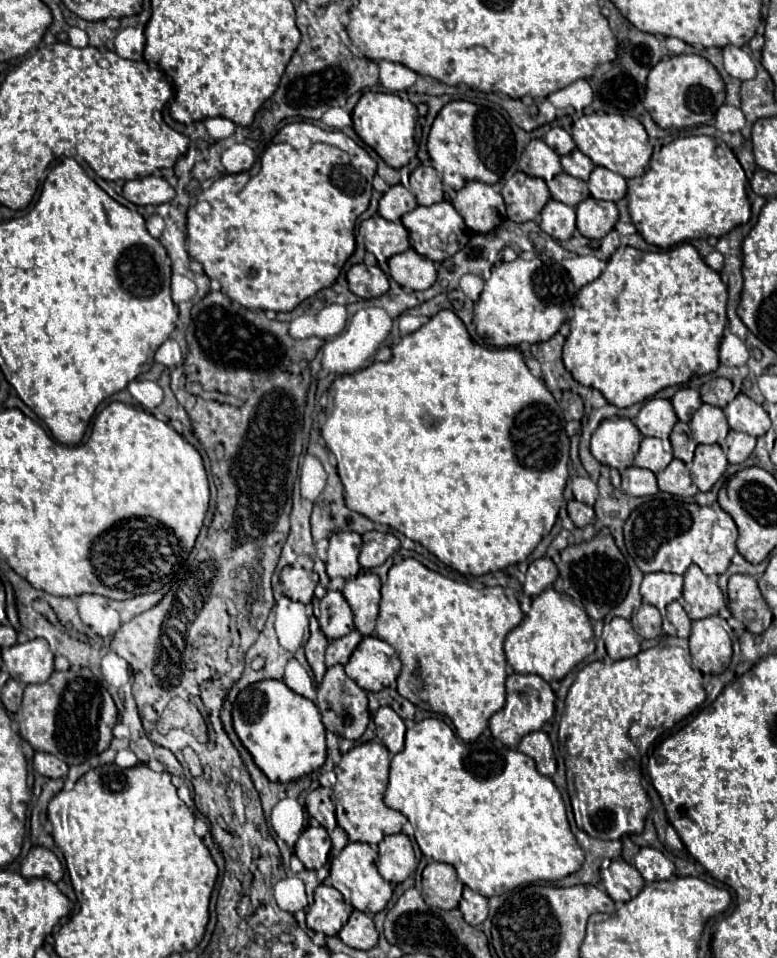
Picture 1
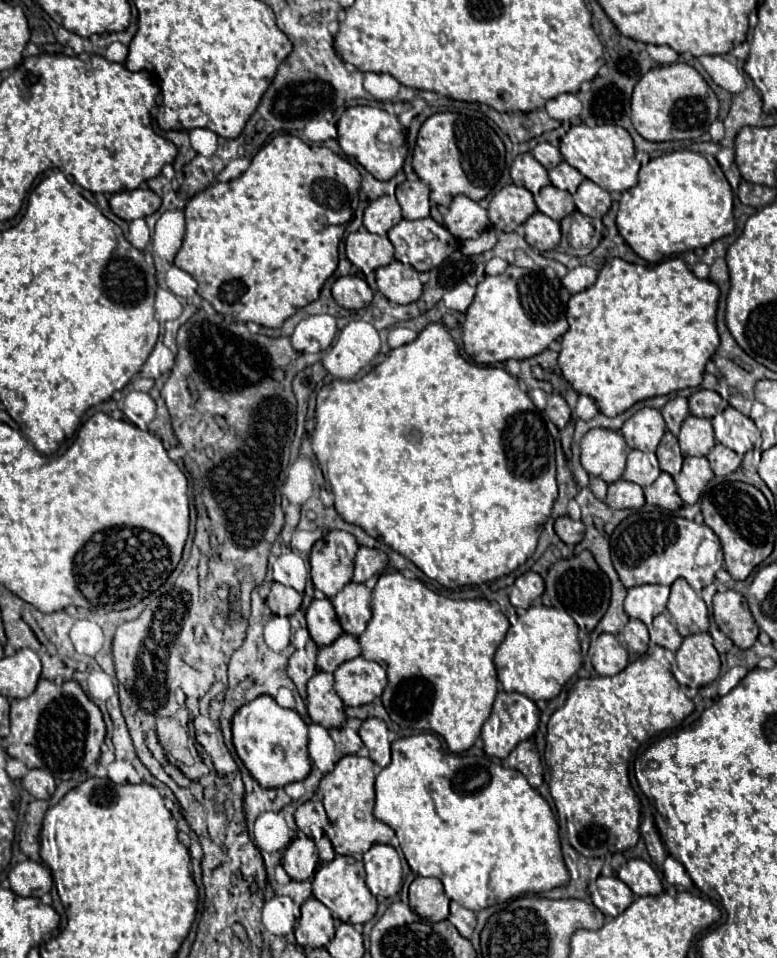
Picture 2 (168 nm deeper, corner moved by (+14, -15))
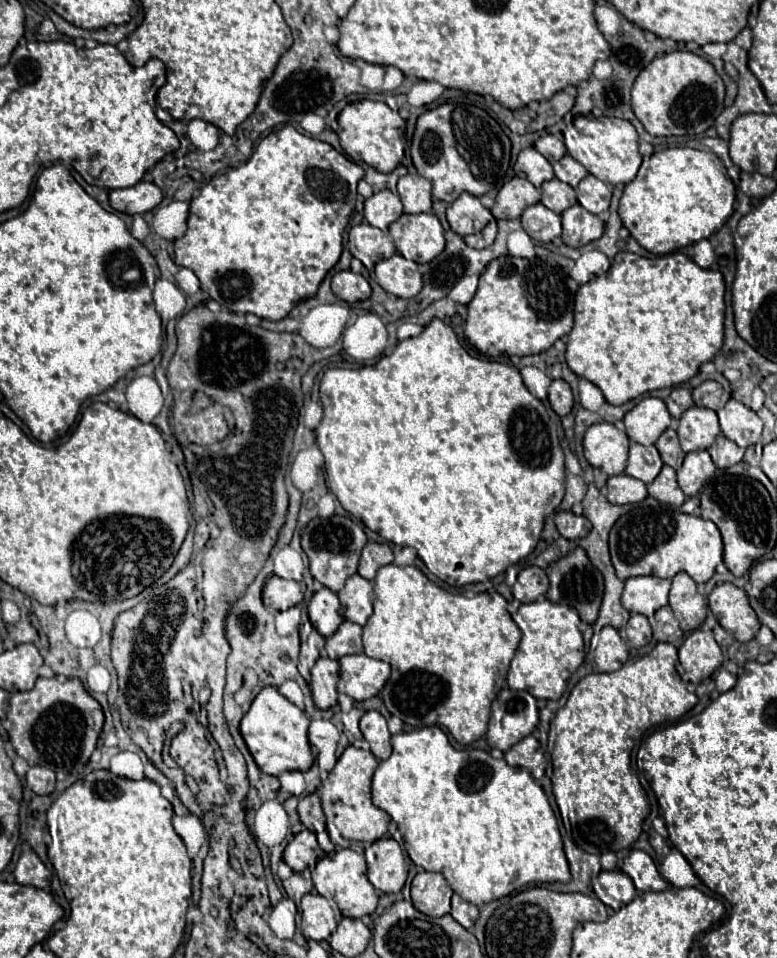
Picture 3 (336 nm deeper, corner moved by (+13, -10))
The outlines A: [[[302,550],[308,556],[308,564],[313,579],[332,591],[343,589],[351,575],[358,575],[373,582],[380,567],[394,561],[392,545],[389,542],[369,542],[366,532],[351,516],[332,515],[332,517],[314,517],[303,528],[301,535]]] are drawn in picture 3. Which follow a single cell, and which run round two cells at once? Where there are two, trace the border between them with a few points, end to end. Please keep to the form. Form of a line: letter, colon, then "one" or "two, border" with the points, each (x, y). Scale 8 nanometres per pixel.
A: two, border (368, 542), (361, 548), (357, 571)

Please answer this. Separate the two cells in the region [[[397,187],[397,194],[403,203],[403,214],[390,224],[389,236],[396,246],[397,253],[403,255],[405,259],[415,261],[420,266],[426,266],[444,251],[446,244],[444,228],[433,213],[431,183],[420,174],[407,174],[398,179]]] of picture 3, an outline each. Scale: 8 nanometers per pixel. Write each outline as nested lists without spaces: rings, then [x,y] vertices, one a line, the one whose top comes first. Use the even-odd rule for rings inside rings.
[[[407,174],[398,179],[398,195],[403,203],[403,213],[433,212],[431,183],[420,174]]]
[[[433,212],[409,214],[390,224],[389,236],[397,253],[426,266],[445,249],[444,228]]]

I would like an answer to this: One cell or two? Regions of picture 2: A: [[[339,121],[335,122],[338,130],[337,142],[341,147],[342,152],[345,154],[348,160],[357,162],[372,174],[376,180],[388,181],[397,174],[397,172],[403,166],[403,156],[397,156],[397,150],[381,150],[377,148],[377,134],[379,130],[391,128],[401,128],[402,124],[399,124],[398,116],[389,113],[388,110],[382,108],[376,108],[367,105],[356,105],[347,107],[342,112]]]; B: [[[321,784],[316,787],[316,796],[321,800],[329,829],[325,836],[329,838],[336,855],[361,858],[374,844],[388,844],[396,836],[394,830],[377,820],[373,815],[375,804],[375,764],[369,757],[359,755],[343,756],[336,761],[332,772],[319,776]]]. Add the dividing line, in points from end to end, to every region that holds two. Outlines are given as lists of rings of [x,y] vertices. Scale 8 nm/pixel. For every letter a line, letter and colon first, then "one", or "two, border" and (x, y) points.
A: one
B: one

